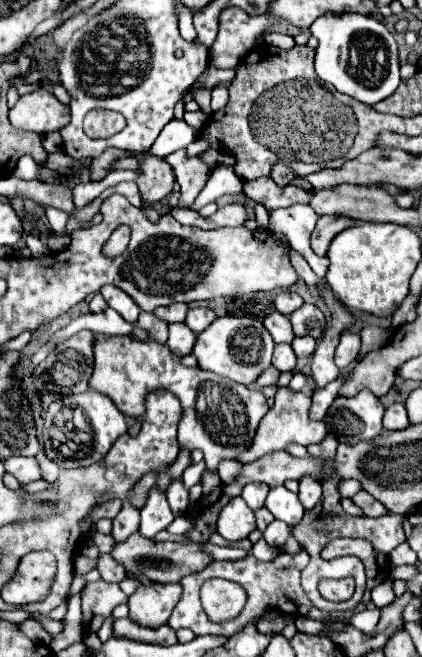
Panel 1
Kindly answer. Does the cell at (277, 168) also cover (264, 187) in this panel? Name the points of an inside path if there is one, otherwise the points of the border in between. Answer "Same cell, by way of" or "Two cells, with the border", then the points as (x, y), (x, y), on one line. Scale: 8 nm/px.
Two cells, with the border (270, 176), (278, 187), (284, 188), (286, 187), (286, 185), (291, 184)

